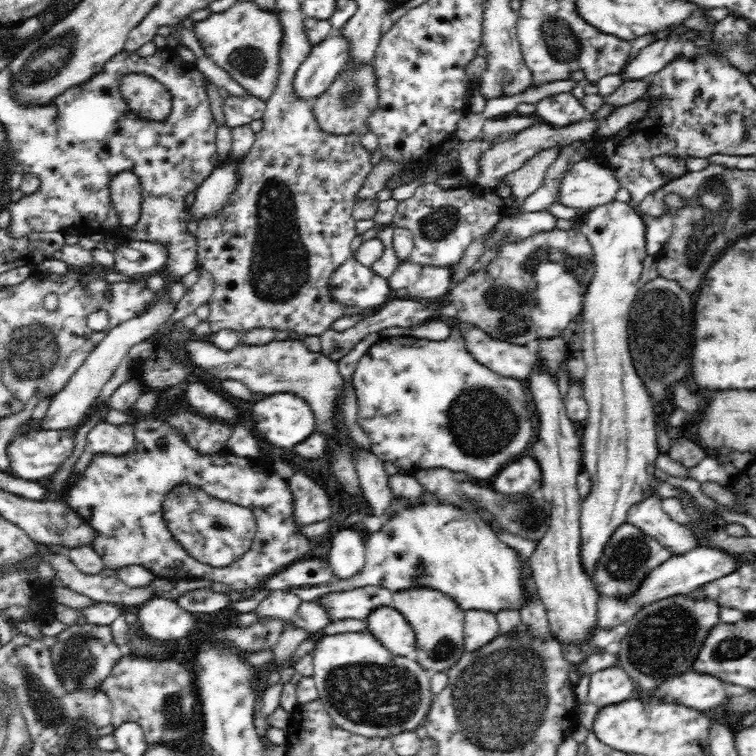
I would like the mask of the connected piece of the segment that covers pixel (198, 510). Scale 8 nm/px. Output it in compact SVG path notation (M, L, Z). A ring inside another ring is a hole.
M190 482L180 483L164 494L163 521L188 556L214 568L232 566L250 550L251 542L256 538L252 511L215 498Z

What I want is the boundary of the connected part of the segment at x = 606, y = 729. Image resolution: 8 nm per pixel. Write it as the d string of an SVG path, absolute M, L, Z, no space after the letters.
M639 698L606 705L593 717L591 732L611 749L633 753L638 731L647 722L648 713Z

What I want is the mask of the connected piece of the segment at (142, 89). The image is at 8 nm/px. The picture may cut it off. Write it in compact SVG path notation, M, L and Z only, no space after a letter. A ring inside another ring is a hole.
M128 74L120 80L120 90L127 105L140 117L164 121L171 112L170 91L152 76Z

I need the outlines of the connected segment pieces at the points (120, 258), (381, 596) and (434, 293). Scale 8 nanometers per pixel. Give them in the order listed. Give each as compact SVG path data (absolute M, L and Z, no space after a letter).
M126 240L116 245L112 272L140 279L167 266L170 244L148 240Z
M378 585L363 586L344 592L329 592L322 596L322 605L330 611L332 621L338 619L366 618L378 608L392 607L394 595L392 590Z
M405 259L399 262L388 283L391 289L408 290L410 297L416 300L437 301L446 294L450 279L450 266L422 266Z

